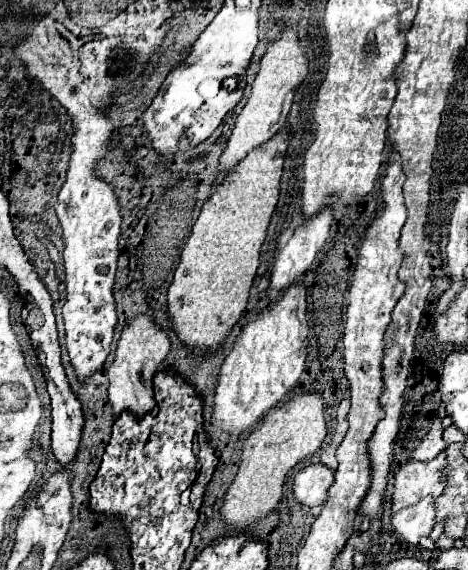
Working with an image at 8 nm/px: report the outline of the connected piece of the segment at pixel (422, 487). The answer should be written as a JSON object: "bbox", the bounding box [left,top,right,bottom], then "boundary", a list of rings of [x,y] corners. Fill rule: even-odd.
{"bbox":[392,455,446,515],"boundary":[[[438,455],[430,463],[410,461],[400,467],[394,475],[394,489],[392,489],[392,515],[404,507],[418,503],[420,499],[432,495],[438,497],[442,493],[444,481],[440,469],[446,463],[446,455]]]}

